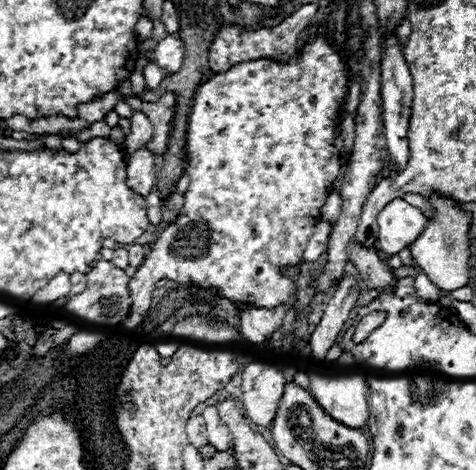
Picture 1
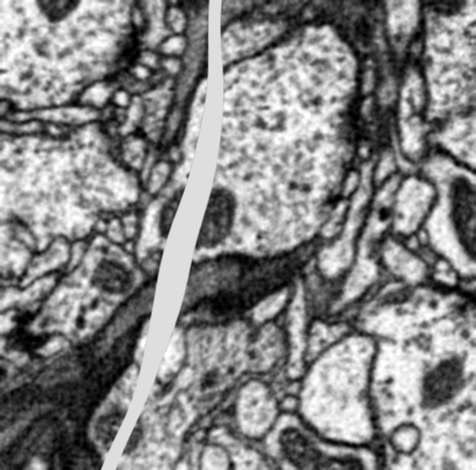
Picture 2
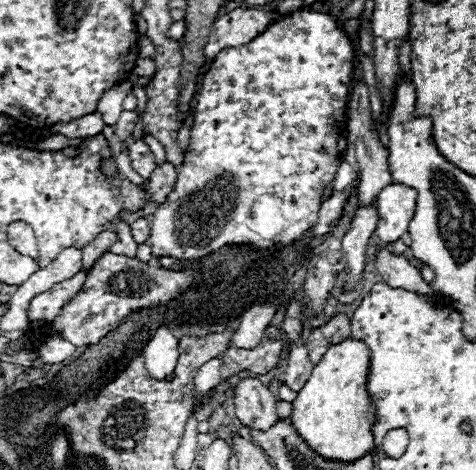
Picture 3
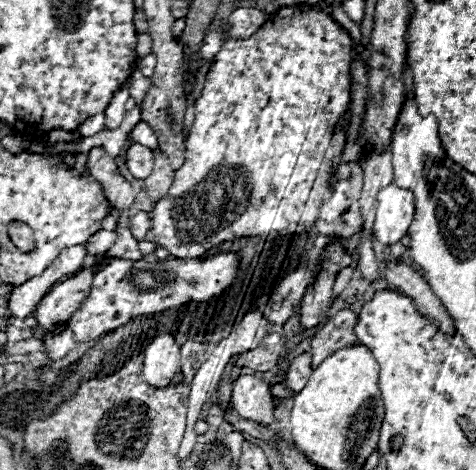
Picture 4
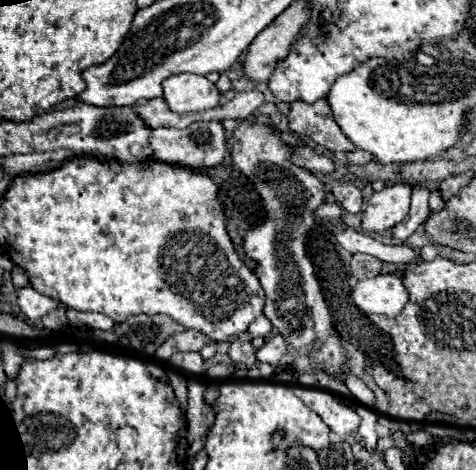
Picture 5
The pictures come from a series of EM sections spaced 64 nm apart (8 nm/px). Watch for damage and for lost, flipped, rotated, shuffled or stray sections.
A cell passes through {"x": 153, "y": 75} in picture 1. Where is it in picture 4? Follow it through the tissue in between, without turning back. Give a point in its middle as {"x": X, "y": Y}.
{"x": 144, "y": 47}

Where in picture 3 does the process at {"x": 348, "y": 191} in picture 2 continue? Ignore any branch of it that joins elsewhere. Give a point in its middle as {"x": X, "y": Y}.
{"x": 344, "y": 176}

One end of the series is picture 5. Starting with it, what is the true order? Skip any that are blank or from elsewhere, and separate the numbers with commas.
5, 4, 3, 2, 1

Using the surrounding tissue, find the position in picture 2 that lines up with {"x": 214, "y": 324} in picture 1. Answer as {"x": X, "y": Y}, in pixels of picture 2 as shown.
{"x": 227, "y": 305}

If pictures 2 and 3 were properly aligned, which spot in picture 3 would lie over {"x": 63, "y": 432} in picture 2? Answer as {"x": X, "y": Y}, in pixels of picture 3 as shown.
{"x": 73, "y": 428}

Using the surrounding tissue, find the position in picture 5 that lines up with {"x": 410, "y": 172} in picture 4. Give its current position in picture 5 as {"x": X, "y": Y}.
{"x": 142, "y": 86}

